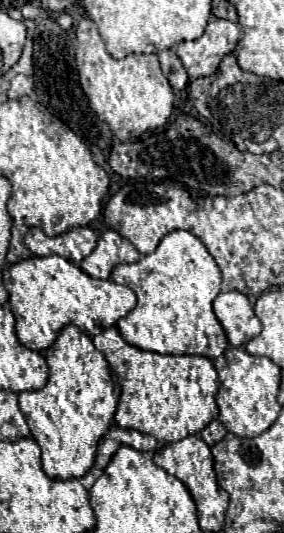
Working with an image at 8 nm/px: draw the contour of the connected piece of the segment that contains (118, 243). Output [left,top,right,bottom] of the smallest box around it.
[80,230,140,278]

